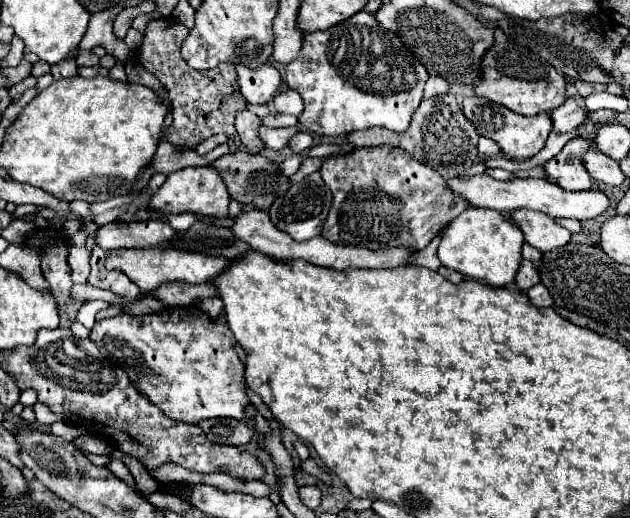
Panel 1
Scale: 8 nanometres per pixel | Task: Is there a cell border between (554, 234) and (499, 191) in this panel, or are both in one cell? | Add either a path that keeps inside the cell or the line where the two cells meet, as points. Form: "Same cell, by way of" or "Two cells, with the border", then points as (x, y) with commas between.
Two cells, with the border (510, 211), (520, 209), (536, 210), (544, 212), (545, 214), (551, 216), (551, 218), (555, 219)

